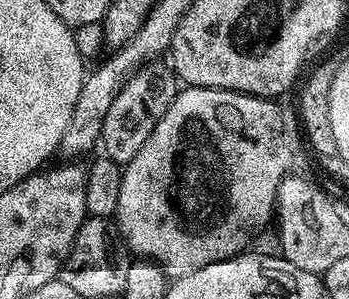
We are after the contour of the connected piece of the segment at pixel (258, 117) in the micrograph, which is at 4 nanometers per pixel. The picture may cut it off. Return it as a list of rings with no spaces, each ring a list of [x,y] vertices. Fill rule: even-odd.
[[[189,86],[178,93],[143,148],[121,171],[115,225],[134,255],[156,262],[164,274],[175,279],[250,249],[249,241],[257,230],[268,222],[270,225],[274,217],[279,184],[289,166],[285,122],[275,103],[255,94],[211,90],[208,86]]]

